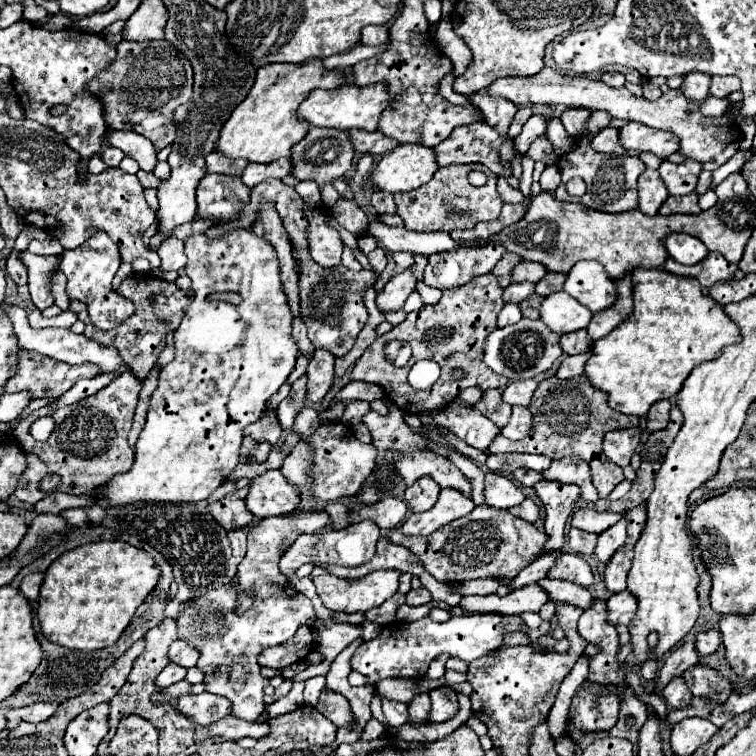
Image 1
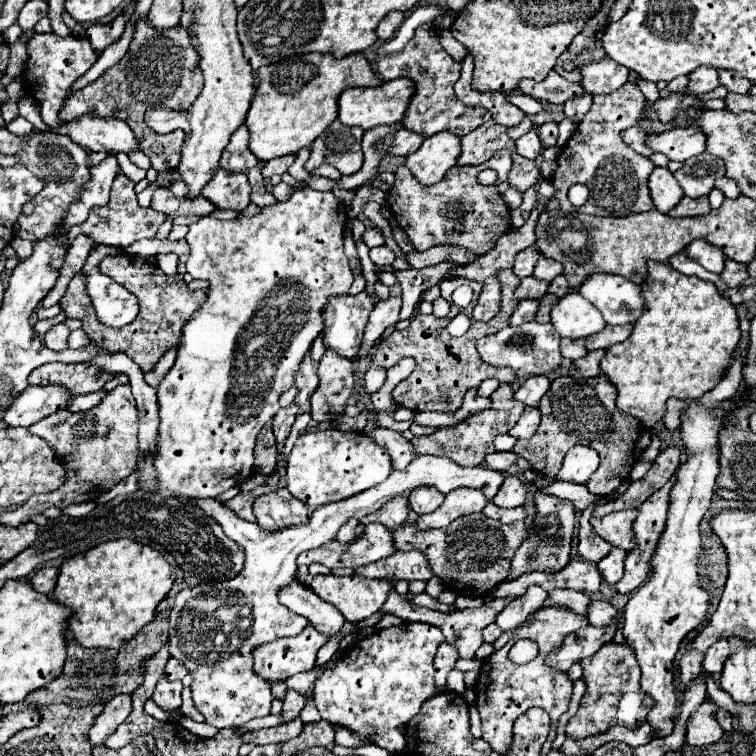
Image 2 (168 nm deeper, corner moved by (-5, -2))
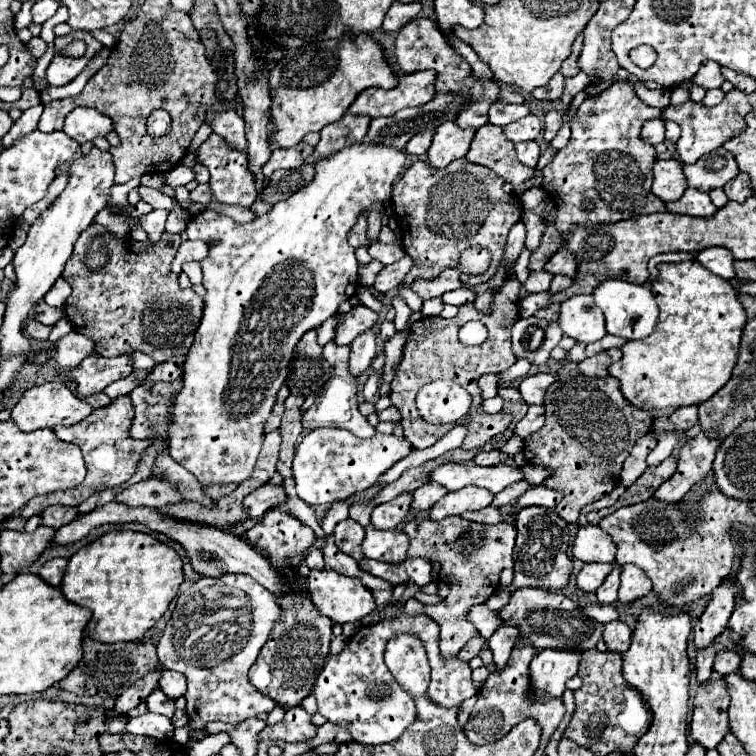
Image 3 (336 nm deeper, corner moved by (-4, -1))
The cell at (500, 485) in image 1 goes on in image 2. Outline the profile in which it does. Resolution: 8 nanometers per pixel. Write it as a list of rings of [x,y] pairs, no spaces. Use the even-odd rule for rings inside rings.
[[[508,475],[500,487],[500,491],[496,493],[496,497],[492,499],[498,507],[504,507],[504,509],[510,509],[510,507],[518,507],[518,505],[524,505],[526,503],[526,487],[524,483],[514,477],[514,475]]]

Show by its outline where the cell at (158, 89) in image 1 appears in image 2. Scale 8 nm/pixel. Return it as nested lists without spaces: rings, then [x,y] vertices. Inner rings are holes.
[[[140,19],[136,23],[136,31],[124,59],[102,73],[96,81],[68,97],[68,101],[64,103],[64,111],[60,111],[60,117],[64,117],[64,121],[74,121],[84,115],[122,119],[130,125],[130,129],[142,143],[142,153],[150,159],[156,171],[176,169],[176,165],[180,163],[180,147],[184,141],[182,129],[160,135],[146,125],[144,113],[146,109],[158,105],[170,109],[188,109],[188,105],[196,101],[202,91],[202,71],[198,67],[200,57],[190,45],[192,43],[186,29],[174,27],[160,33],[152,29],[146,19]]]

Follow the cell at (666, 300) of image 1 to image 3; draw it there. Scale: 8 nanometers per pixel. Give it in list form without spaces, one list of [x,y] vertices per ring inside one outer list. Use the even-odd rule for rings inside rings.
[[[697,258],[673,262],[673,264],[659,264],[659,276],[651,284],[651,292],[659,304],[659,324],[655,332],[647,336],[647,340],[631,340],[623,350],[623,360],[615,362],[609,368],[609,374],[621,382],[623,396],[657,416],[671,416],[679,406],[697,406],[711,398],[721,386],[731,378],[731,370],[737,364],[739,342],[743,336],[743,328],[747,322],[747,314],[737,298],[735,288],[731,282],[709,272],[705,266],[699,264]]]

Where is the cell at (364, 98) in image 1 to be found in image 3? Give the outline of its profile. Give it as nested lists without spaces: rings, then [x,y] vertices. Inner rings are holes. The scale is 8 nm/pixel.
[[[431,70],[413,72],[401,76],[399,86],[393,90],[363,90],[351,104],[349,112],[379,118],[397,114],[407,106],[423,106],[435,96],[435,76],[437,74]]]

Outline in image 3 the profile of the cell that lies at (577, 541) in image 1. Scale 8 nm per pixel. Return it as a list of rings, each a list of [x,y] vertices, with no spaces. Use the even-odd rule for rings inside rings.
[[[589,508],[581,510],[579,530],[573,544],[573,556],[581,562],[613,562],[615,550],[617,550],[615,542],[599,526],[593,526],[587,522],[585,518],[587,512]]]

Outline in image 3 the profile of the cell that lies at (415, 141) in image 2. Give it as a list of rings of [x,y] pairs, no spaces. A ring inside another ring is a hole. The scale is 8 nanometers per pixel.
[[[425,130],[425,132],[419,132],[417,136],[413,136],[409,142],[407,142],[407,154],[417,154],[417,156],[425,156],[431,142],[433,142],[433,134],[435,130]]]

